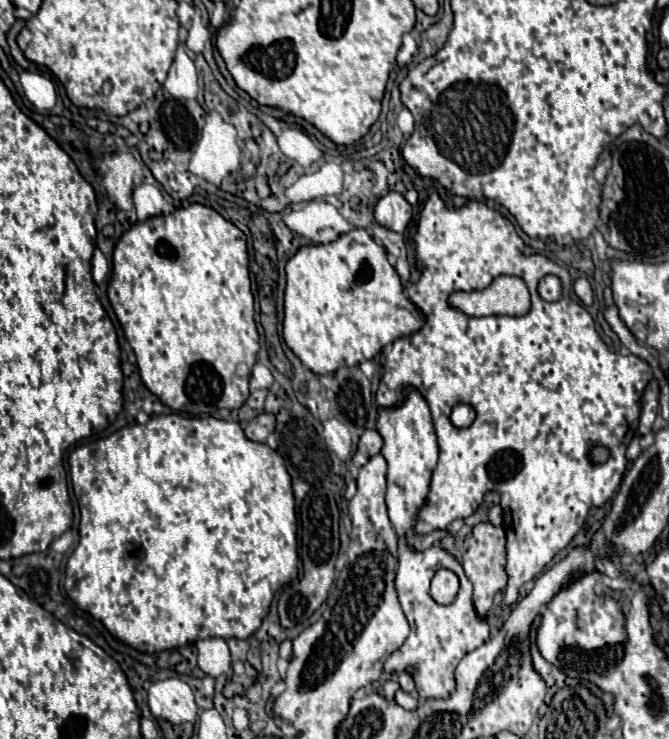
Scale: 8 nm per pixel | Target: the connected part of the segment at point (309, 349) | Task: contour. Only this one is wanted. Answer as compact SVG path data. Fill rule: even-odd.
M352 229L350 233L340 235L336 241L332 241L328 245L308 245L308 247L298 249L298 253L286 263L285 271L288 285L286 285L284 292L284 333L282 333L282 337L284 337L286 345L294 351L294 355L302 361L302 365L308 367L312 373L328 375L328 373L336 373L340 367L354 367L354 365L362 363L364 359L372 359L374 355L378 355L388 343L392 343L400 337L408 337L408 335L420 331L420 327L424 325L424 313L404 295L400 277L398 277L396 269L388 263L386 251L382 247L378 247L374 243L374 239L364 229Z

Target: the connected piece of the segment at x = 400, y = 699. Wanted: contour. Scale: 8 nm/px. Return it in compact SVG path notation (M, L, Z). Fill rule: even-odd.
M399 689L395 694L395 702L406 710L416 710L418 707L418 700Z

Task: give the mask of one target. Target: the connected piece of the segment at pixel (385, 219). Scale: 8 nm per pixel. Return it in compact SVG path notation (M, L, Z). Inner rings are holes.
M390 191L376 203L374 217L382 227L396 233L404 233L404 229L412 219L412 207L402 195L396 195L396 191Z

